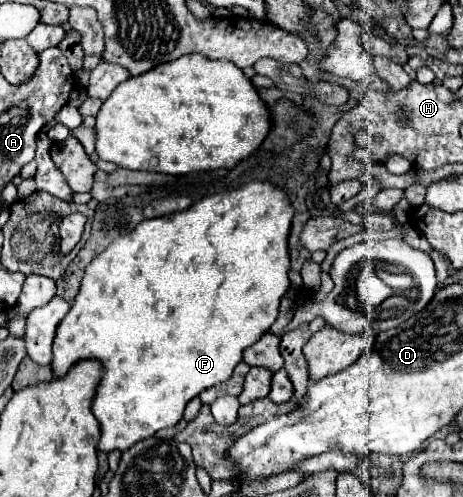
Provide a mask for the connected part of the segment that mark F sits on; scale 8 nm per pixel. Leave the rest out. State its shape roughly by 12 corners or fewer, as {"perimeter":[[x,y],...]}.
{"perimeter":[[254,180],[86,266],[54,378],[104,372],[100,452],[226,382],[290,286]]}

